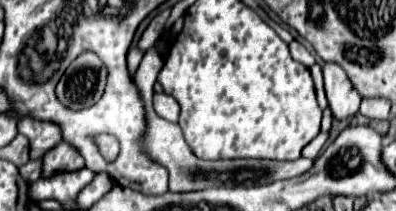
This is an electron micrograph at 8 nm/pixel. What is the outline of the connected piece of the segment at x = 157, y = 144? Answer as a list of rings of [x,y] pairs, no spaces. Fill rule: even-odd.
[[[156,42],[142,58],[136,74],[134,74],[134,86],[138,88],[142,102],[144,102],[144,112],[146,112],[146,128],[142,132],[142,150],[160,166],[164,166],[170,174],[170,190],[172,192],[192,192],[192,190],[202,190],[202,188],[212,188],[212,186],[258,186],[258,184],[270,184],[276,180],[286,180],[286,178],[294,178],[304,174],[310,166],[312,160],[320,154],[322,146],[328,140],[328,132],[320,132],[304,150],[302,156],[306,158],[298,158],[298,160],[256,160],[256,158],[242,158],[242,160],[200,160],[196,158],[188,144],[184,142],[182,130],[178,128],[178,124],[174,123],[178,120],[178,102],[174,102],[168,94],[154,94],[152,92],[152,84],[156,82],[156,74],[158,68],[162,68],[162,56],[158,52],[160,42]],[[152,94],[154,94],[154,108],[152,102]],[[159,116],[162,116],[160,118]],[[312,158],[312,160],[308,160]]]

